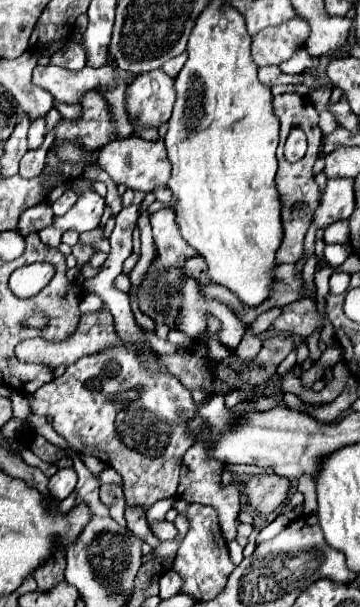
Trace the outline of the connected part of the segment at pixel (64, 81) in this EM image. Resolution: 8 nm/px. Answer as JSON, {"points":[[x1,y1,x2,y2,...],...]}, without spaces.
{"points":[[107,64,101,68,89,68,85,66,79,72,71,72,61,66,37,66,33,70,33,82,53,94,57,102,63,104,79,104,83,94,87,92,111,92,115,90,117,78,123,80,125,86,129,86,139,74,127,74,125,70,119,70,119,66]]}

